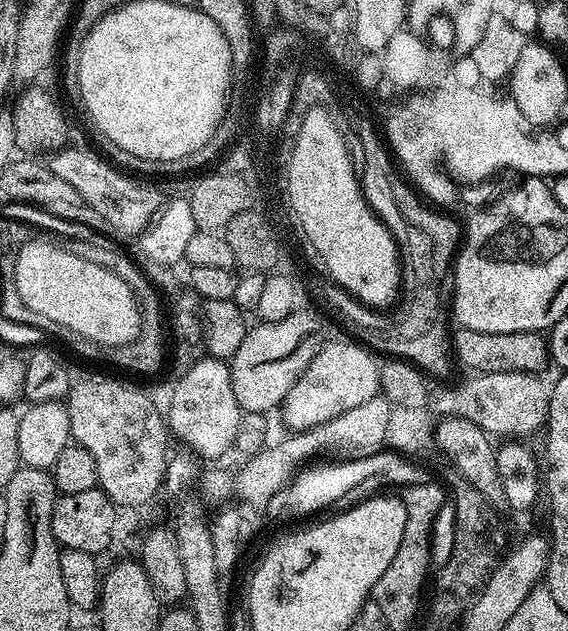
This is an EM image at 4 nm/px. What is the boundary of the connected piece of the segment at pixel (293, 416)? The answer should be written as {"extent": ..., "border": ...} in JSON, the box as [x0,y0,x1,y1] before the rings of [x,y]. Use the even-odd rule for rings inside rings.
{"extent":[279,340,380,431],"border":[[[329,340],[329,342],[318,349],[317,355],[309,361],[306,367],[289,389],[285,396],[285,401],[279,407],[279,415],[290,427],[290,431],[306,430],[315,428],[315,424],[327,424],[327,420],[335,420],[339,412],[347,412],[347,408],[355,408],[358,404],[363,404],[376,396],[380,387],[378,376],[379,362],[372,358],[367,351],[357,342],[357,340],[347,340],[347,348],[339,348],[339,340]]]}

